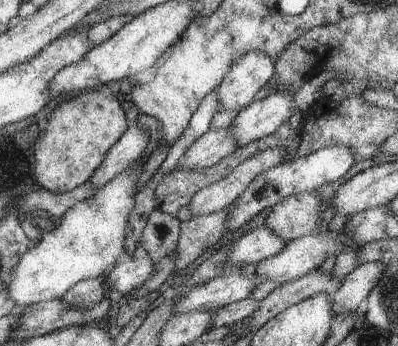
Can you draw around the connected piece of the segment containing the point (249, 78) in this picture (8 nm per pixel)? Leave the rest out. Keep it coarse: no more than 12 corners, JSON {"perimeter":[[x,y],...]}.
{"perimeter":[[264,51],[234,61],[218,89],[221,110],[244,110],[276,72]]}

